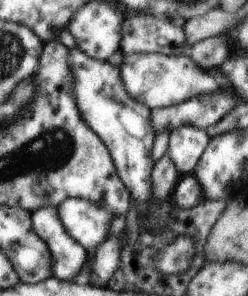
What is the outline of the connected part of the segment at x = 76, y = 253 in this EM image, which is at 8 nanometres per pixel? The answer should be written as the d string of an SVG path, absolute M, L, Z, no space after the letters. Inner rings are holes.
M38 207L32 212L34 229L47 241L60 280L74 280L85 263L88 251L66 232L57 207Z

